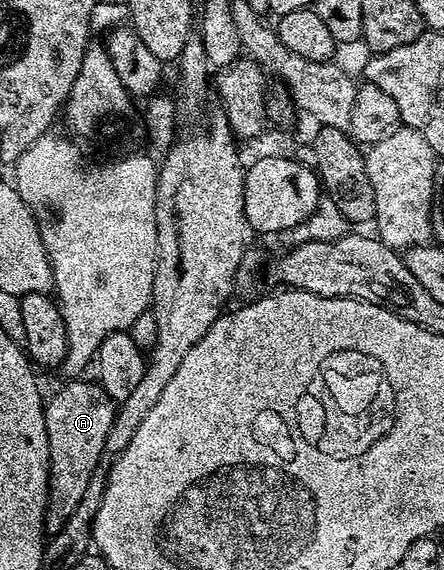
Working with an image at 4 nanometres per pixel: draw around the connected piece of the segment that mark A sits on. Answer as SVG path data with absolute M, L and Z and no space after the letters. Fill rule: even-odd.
M65 381L65 386L52 399L47 399L44 408L44 427L50 448L48 503L44 517L44 532L48 536L57 534L62 524L74 516L78 504L82 504L82 492L90 488L90 480L101 469L100 458L105 457L106 436L110 436L118 409L99 381L82 381Z

